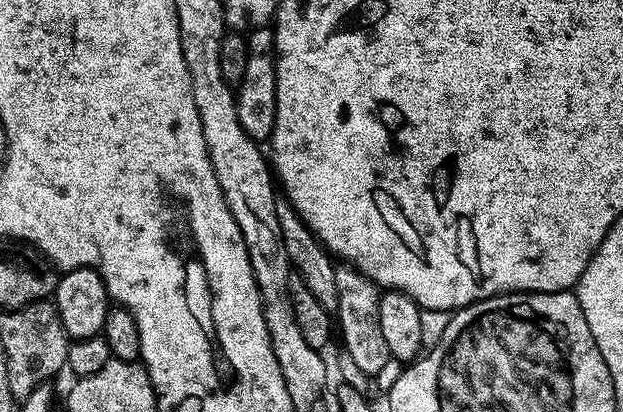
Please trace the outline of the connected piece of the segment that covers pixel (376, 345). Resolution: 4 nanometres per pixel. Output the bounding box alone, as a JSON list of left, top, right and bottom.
[335,264,392,376]

